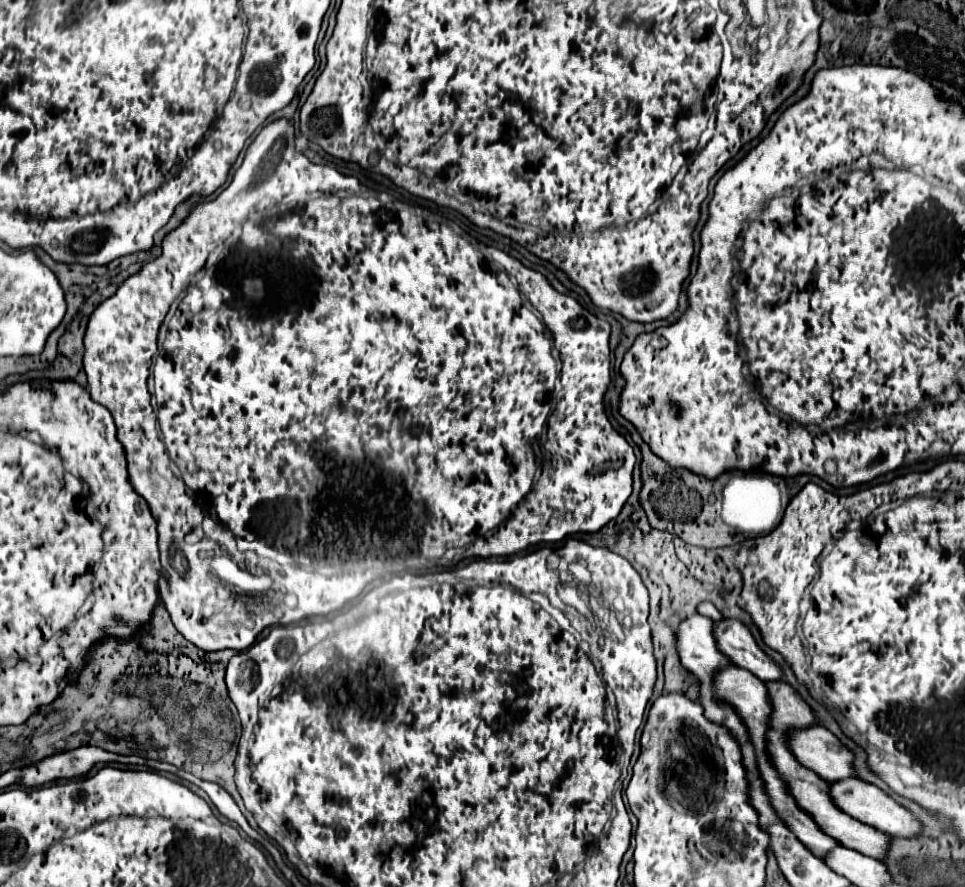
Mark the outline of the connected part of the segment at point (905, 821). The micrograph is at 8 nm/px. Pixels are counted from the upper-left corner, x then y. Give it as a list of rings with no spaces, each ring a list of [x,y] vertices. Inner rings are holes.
[[[858,779],[834,781],[834,783],[830,783],[830,799],[846,815],[850,815],[856,821],[862,821],[866,825],[872,825],[874,829],[884,831],[888,835],[914,837],[914,835],[920,833],[920,823],[912,817],[912,813],[908,813],[904,807],[900,807],[894,799],[890,799],[876,785],[870,785],[870,783],[864,783],[864,781],[858,781]]]

